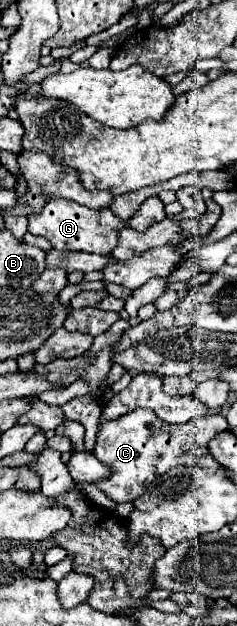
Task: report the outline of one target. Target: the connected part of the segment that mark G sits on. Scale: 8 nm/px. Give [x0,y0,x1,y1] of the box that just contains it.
[29,196,127,256]

